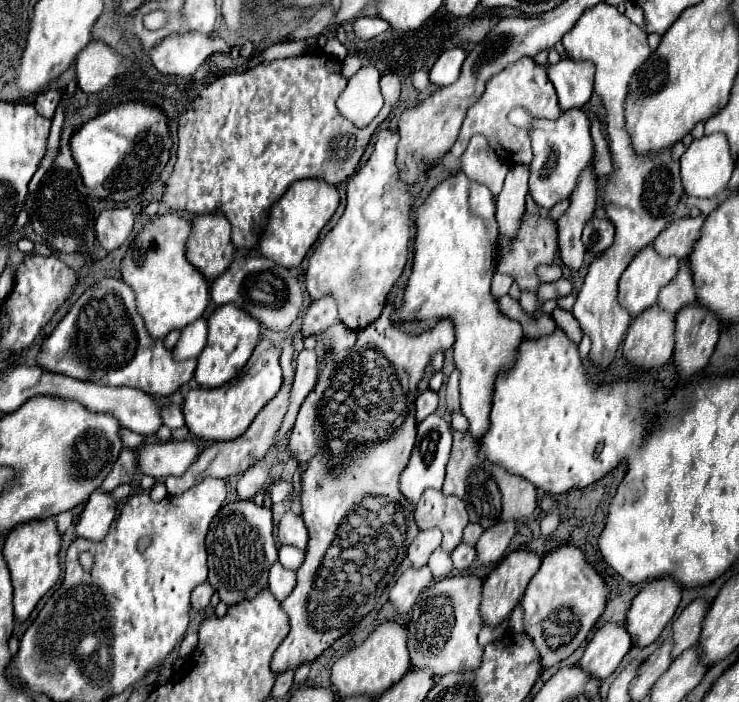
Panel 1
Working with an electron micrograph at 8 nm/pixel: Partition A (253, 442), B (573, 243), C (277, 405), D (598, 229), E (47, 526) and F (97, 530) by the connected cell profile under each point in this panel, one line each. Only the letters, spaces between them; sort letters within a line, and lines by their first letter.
A C
B
D
E
F

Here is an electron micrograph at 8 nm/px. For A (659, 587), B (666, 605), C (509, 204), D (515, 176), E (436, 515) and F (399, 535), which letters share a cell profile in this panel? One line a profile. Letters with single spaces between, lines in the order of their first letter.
A B
C D
E
F

